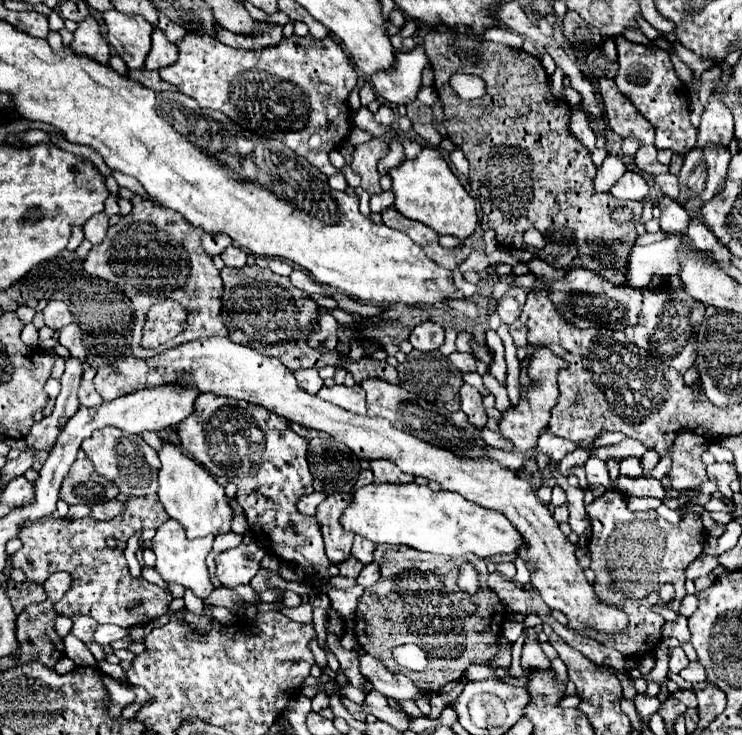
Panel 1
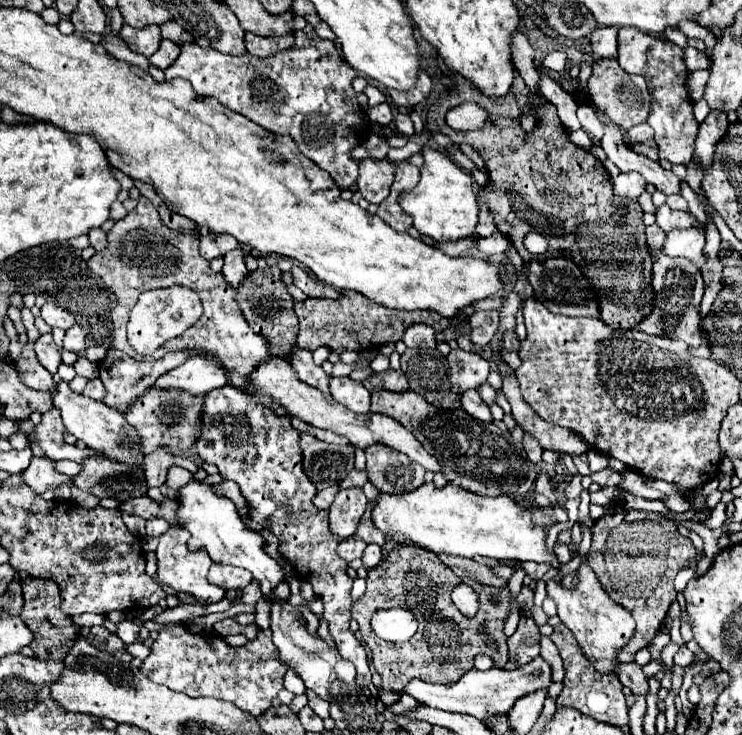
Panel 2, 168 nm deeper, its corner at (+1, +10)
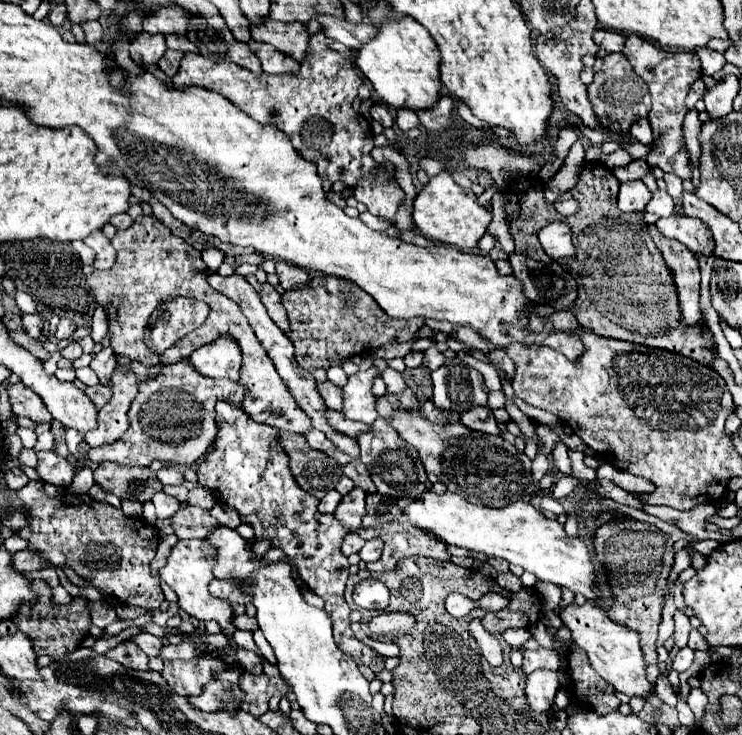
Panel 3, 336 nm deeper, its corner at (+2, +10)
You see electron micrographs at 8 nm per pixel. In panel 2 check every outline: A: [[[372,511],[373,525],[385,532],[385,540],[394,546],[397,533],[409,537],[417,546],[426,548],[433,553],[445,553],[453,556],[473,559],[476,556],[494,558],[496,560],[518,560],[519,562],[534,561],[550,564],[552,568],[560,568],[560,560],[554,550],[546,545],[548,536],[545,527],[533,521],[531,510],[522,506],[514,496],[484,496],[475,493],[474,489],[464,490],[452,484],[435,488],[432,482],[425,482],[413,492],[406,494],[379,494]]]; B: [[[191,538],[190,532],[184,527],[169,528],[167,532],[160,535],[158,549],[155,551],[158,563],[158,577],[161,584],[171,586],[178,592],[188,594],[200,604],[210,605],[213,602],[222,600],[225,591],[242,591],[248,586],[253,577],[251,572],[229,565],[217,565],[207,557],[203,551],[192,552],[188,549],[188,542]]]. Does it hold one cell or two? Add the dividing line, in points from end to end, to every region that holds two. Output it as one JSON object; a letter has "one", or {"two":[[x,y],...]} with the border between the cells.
{"A":"one","B":{"two":[[213,563],[206,574],[206,580],[210,584],[219,586],[224,591]]}}

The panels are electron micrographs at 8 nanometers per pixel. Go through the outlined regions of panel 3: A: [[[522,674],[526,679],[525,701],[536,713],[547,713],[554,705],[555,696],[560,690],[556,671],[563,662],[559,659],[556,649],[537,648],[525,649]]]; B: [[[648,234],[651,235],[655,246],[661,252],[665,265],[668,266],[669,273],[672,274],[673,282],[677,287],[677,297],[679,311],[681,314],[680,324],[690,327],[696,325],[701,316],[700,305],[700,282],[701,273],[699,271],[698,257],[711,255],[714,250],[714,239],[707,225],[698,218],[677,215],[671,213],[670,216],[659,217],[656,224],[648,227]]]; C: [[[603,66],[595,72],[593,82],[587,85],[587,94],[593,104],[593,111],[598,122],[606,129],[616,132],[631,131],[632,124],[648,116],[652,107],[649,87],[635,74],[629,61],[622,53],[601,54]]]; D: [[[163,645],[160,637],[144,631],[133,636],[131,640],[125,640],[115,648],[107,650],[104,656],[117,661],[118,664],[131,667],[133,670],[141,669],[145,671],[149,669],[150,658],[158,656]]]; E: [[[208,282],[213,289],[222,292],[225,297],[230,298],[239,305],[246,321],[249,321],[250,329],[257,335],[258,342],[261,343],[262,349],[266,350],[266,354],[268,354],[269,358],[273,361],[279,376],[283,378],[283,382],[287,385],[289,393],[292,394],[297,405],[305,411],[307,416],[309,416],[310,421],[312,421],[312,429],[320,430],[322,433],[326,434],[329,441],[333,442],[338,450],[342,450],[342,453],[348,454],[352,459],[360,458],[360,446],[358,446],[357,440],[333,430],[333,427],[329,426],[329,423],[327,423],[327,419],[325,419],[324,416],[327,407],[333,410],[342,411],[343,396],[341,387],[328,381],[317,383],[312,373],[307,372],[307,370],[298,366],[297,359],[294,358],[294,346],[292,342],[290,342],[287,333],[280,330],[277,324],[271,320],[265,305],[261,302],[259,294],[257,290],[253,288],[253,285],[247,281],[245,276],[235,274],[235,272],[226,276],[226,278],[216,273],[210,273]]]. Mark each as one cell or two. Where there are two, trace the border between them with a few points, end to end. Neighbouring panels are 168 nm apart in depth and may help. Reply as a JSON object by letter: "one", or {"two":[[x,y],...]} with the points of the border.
{"A":{"two":[[555,671],[545,668],[535,669],[525,678]]},"B":{"two":[[656,224],[656,227],[664,235],[680,241],[697,257]]},"C":"one","D":{"two":[[130,640],[140,649],[149,658]]},"E":{"two":[[318,383],[315,387],[316,391],[328,406]]}}

